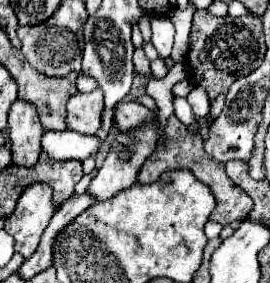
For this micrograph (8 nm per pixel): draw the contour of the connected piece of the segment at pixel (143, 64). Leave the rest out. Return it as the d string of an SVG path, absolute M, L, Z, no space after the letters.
M135 48L133 62L135 62L135 70L137 70L137 74L139 74L139 76L143 76L143 78L151 76L151 70L149 70L149 60L147 60L147 56L145 56L143 48Z

